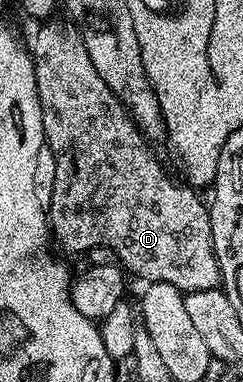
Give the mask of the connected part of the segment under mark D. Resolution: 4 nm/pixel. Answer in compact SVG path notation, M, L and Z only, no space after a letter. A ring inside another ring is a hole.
M50 22L43 23L39 28L42 29L34 36L32 59L34 62L34 77L38 87L38 101L42 111L42 129L46 135L44 144L48 149L48 156L50 152L51 158L54 159L54 185L50 188L50 200L48 196L48 223L56 240L58 236L59 242L68 251L82 252L82 254L89 253L90 249L96 247L97 244L107 244L118 255L121 267L127 273L130 271L132 275L139 276L142 282L171 284L179 288L184 294L219 287L223 283L224 277L214 253L212 230L210 229L210 210L204 200L198 197L201 195L193 187L187 186L185 183L182 183L183 185L174 184L173 178L166 173L165 166L158 161L157 154L150 149L153 147L148 143L146 137L142 135L142 131L134 125L134 120L129 112L118 101L114 91L104 82L104 78L100 78L100 74L96 74L96 66L92 66L92 58L88 58L88 50L77 31L70 26L54 29Z

